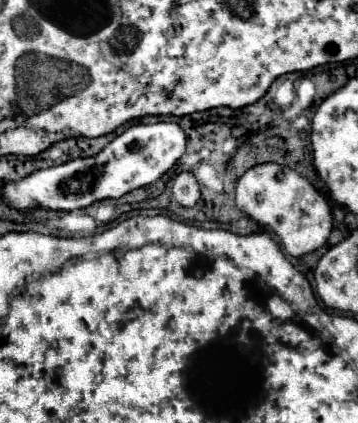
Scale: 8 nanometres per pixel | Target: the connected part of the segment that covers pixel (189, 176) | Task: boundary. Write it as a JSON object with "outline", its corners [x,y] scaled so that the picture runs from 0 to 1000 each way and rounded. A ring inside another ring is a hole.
{"outline":[[[511,404],[483,428],[483,466],[511,489],[539,489],[556,475],[556,433],[539,409]]]}

